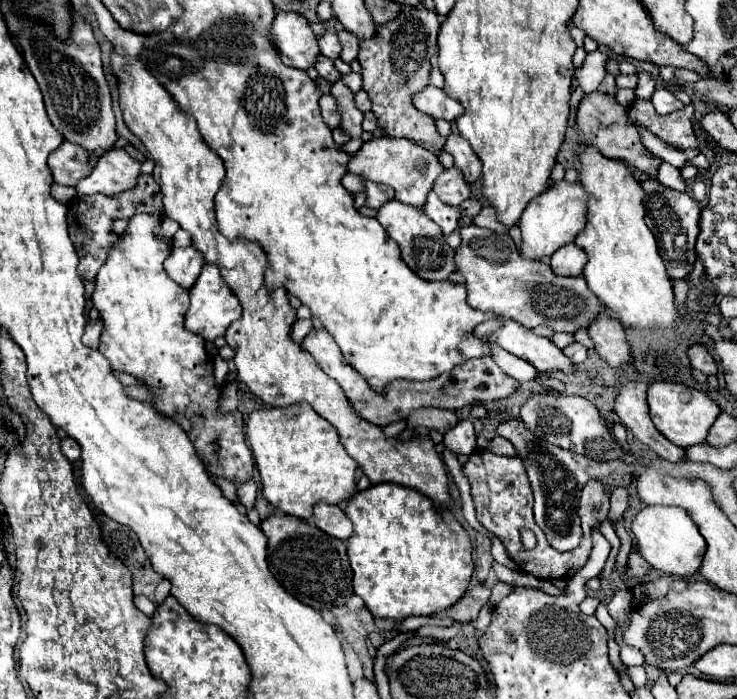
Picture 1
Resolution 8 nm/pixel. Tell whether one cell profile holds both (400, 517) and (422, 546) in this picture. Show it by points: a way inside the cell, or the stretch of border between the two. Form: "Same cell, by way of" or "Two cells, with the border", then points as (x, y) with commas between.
Same cell, by way of (411, 529)

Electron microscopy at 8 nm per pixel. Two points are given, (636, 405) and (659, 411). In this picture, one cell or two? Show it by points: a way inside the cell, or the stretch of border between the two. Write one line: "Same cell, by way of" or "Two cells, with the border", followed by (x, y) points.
Two cells, with the border (649, 385), (647, 389), (647, 403), (649, 415), (654, 426), (670, 442), (685, 449)

